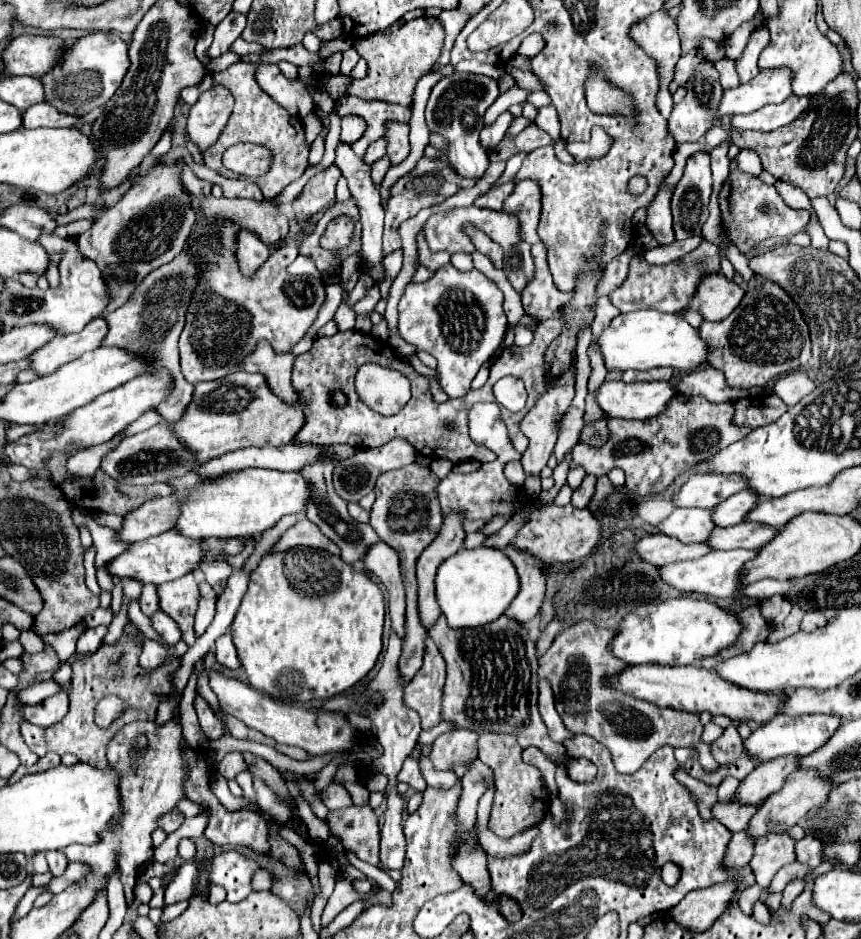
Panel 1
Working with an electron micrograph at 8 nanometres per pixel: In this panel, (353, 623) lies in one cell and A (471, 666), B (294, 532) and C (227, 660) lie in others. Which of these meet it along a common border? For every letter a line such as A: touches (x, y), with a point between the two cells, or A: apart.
A: apart
B: touches (307, 546)
C: touches (236, 649)

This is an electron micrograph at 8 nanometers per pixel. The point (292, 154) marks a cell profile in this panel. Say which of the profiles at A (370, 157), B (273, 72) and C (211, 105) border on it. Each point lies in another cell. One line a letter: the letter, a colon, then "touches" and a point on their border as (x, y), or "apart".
A: apart
B: touches (271, 96)
C: touches (229, 115)

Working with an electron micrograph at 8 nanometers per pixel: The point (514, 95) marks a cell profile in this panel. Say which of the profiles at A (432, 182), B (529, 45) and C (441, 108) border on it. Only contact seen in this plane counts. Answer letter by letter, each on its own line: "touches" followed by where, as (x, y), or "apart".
A: apart
B: apart
C: touches (488, 108)

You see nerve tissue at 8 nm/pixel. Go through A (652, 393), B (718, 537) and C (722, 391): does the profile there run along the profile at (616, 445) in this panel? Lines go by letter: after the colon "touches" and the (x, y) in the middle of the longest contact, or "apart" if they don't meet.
A: touches (646, 418)
B: apart
C: touches (706, 398)

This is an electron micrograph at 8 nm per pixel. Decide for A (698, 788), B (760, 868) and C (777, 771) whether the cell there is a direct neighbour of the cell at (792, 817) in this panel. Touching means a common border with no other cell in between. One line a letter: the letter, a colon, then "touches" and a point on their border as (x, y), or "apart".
A: apart
B: touches (770, 834)
C: touches (780, 786)

